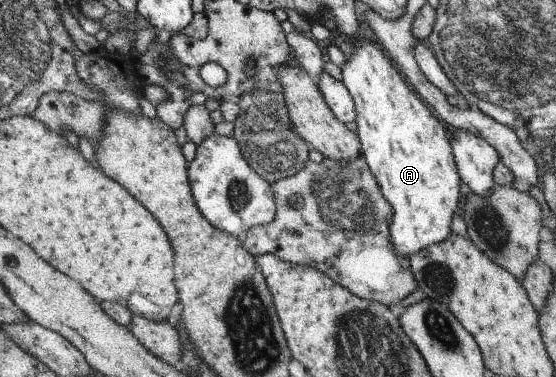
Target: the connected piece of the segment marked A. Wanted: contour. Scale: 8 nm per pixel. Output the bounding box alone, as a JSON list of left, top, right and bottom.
[340,37,460,258]

